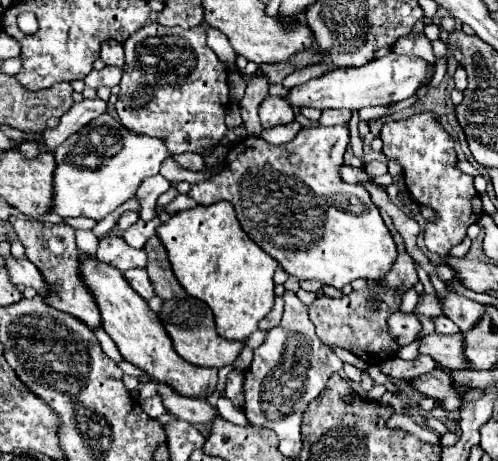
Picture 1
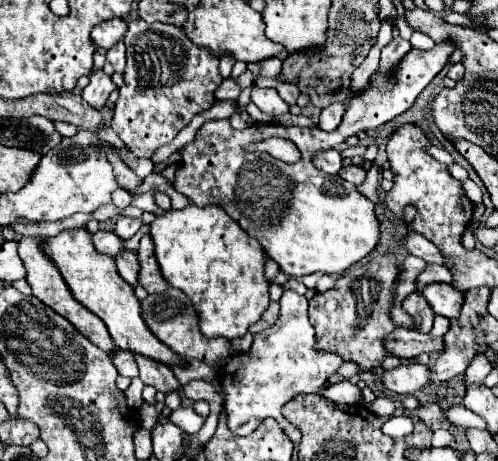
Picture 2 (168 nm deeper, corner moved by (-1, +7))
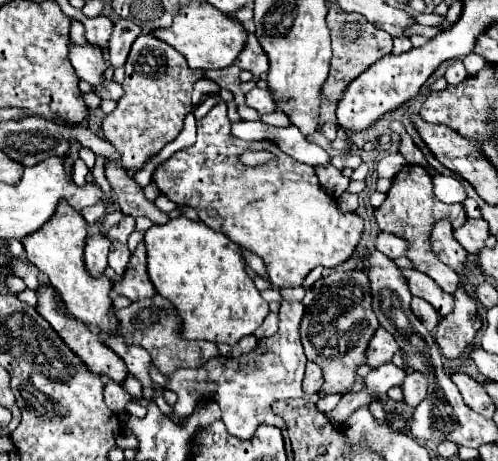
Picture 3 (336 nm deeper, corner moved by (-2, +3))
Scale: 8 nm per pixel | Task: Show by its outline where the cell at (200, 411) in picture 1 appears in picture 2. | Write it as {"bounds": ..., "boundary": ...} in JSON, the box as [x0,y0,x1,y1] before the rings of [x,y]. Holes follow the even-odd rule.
{"bounds":[135,355,181,395],"boundary":[[[135,355],[135,359],[139,365],[139,379],[145,385],[153,385],[157,391],[161,391],[165,395],[173,393],[173,391],[181,391],[181,383],[175,377],[175,373],[171,371],[171,367],[157,363],[149,357],[141,357],[141,355]]]}

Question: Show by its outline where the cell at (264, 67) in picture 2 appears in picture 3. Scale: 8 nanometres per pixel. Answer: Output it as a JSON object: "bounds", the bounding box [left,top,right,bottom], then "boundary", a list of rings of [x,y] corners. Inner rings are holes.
{"bounds":[234,33,268,77],"boundary":[[[248,33],[246,45],[244,45],[242,53],[238,55],[238,59],[236,59],[234,63],[236,63],[240,69],[246,69],[246,71],[250,71],[250,73],[256,75],[256,77],[266,75],[268,57],[266,57],[266,53],[262,53],[262,47],[258,45],[258,39],[254,37],[254,33]]]}

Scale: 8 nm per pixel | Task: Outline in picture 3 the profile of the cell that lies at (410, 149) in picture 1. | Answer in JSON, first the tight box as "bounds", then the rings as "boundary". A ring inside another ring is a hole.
{"bounds":[374,165,466,293],"boundary":[[[406,165],[394,179],[392,179],[392,187],[386,195],[386,201],[374,211],[376,215],[376,223],[380,227],[380,231],[392,233],[396,237],[402,237],[408,241],[408,249],[406,249],[406,257],[410,259],[412,267],[426,273],[428,277],[432,277],[446,293],[454,293],[458,287],[460,277],[456,275],[456,271],[452,271],[448,265],[442,265],[434,253],[430,253],[430,225],[434,225],[434,221],[440,219],[448,219],[452,223],[452,227],[462,225],[462,221],[466,221],[466,213],[464,207],[460,203],[456,205],[446,205],[442,201],[436,199],[434,191],[432,191],[432,179],[428,175],[428,171],[424,167],[416,167],[416,165]]]}

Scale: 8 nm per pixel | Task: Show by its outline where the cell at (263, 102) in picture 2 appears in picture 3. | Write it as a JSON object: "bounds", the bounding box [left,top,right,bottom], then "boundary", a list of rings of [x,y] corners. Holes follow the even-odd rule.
{"bounds":[246,87,274,115],"boundary":[[[254,87],[254,89],[246,95],[246,105],[252,107],[252,109],[256,109],[260,115],[264,115],[264,113],[274,113],[274,101],[272,101],[270,93],[264,91],[264,89],[258,89],[258,87]]]}

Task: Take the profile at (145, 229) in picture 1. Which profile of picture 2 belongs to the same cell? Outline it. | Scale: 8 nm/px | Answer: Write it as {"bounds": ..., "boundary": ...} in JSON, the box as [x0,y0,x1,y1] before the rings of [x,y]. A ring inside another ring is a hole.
{"bounds":[115,217,143,239],"boundary":[[[119,217],[117,225],[115,225],[115,233],[121,239],[131,239],[139,231],[141,225],[143,225],[141,219],[135,219],[135,217]]]}

